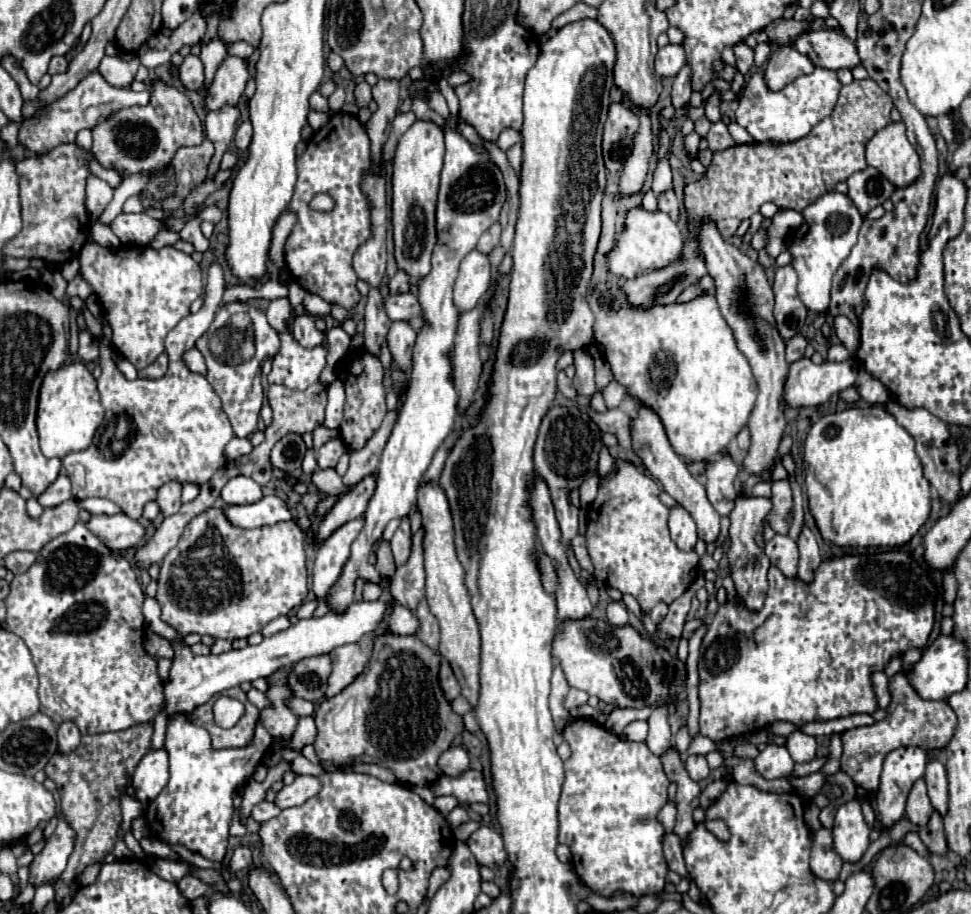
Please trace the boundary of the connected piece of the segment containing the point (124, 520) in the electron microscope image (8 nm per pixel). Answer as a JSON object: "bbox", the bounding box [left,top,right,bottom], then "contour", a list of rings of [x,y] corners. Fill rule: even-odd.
{"bbox":[89,515,149,551],"contour":[[[93,515],[89,529],[115,551],[131,549],[149,537],[145,525],[127,515]]]}

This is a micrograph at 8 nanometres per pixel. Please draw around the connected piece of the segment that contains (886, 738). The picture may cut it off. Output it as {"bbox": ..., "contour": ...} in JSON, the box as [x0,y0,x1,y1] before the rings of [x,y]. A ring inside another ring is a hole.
{"bbox":[841,673,955,793],"contour":[[[897,673],[891,677],[889,683],[891,691],[891,705],[887,707],[889,717],[883,721],[877,721],[869,727],[855,727],[843,733],[843,755],[841,755],[841,771],[845,771],[855,785],[863,787],[869,793],[875,793],[879,787],[881,777],[881,765],[887,753],[895,751],[897,747],[905,745],[919,745],[923,749],[943,749],[947,741],[953,737],[955,729],[955,711],[949,707],[947,701],[931,701],[923,699],[915,687],[909,683],[907,675]]]}

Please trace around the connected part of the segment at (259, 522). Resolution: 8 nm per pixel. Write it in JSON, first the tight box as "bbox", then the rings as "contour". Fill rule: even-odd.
{"bbox":[225,495,291,529],"contour":[[[267,495],[251,505],[231,505],[225,509],[225,513],[227,517],[231,517],[233,525],[245,529],[273,525],[279,521],[291,521],[291,509],[277,495]]]}

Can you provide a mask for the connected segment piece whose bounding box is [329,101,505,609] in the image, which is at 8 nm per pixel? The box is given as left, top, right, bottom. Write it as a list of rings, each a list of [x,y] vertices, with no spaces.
[[[415,101],[413,103],[413,113],[423,119],[423,117],[431,117],[437,125],[441,125],[445,129],[445,163],[443,163],[443,171],[441,171],[441,185],[439,185],[439,199],[437,199],[437,247],[433,249],[433,257],[431,257],[431,271],[425,277],[417,279],[417,289],[419,289],[419,305],[423,311],[423,327],[417,333],[417,341],[413,347],[413,365],[411,365],[411,375],[407,379],[407,397],[399,409],[399,417],[397,423],[391,431],[391,437],[385,445],[381,463],[379,463],[379,485],[375,489],[375,495],[369,501],[367,513],[365,513],[365,527],[363,533],[359,535],[359,541],[355,541],[353,549],[351,549],[351,561],[347,561],[347,569],[343,571],[343,577],[335,583],[335,587],[329,591],[329,603],[333,603],[333,609],[343,609],[343,605],[351,605],[353,601],[353,587],[355,587],[355,579],[381,579],[377,569],[369,563],[369,555],[371,555],[371,545],[381,537],[385,525],[395,519],[395,517],[403,517],[411,511],[411,505],[417,497],[417,487],[419,481],[423,477],[423,473],[427,471],[435,451],[441,447],[441,443],[447,439],[447,435],[453,429],[453,421],[455,421],[455,413],[457,413],[457,391],[453,385],[453,347],[455,347],[455,335],[457,335],[457,327],[459,327],[459,309],[453,303],[453,285],[457,279],[457,271],[459,271],[459,263],[461,259],[475,249],[479,237],[483,231],[487,231],[497,219],[499,219],[499,211],[505,203],[505,183],[503,183],[503,173],[499,171],[499,167],[483,153],[477,153],[471,143],[457,131],[453,129],[447,119],[441,119],[433,109],[429,109],[425,105],[425,101]]]

